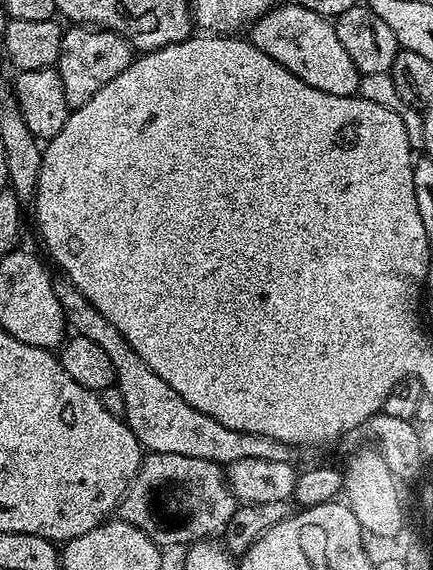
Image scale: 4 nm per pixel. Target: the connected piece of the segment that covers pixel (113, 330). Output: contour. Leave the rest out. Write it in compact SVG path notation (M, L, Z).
M67 278L53 279L54 294L58 294L58 306L62 306L65 325L75 335L90 338L102 346L102 350L110 357L116 375L115 386L121 391L125 414L123 421L129 430L136 435L141 449L158 454L186 454L186 458L202 458L221 466L238 462L238 458L266 458L270 462L289 462L293 459L293 445L283 444L274 438L266 438L262 434L250 434L230 430L222 426L214 418L202 414L202 410L194 410L186 398L178 394L178 390L170 390L146 362L132 349L130 342L118 334L118 326L110 322L100 313L98 306L78 290Z

